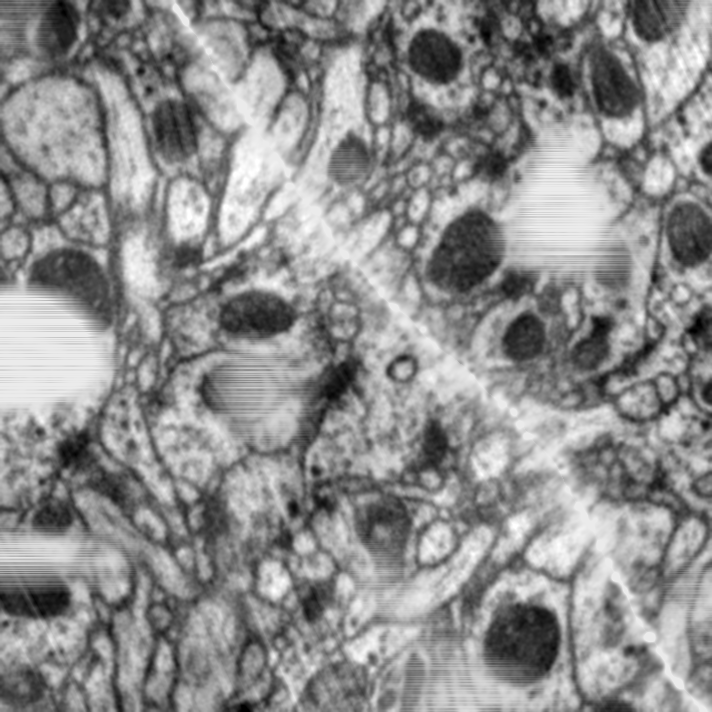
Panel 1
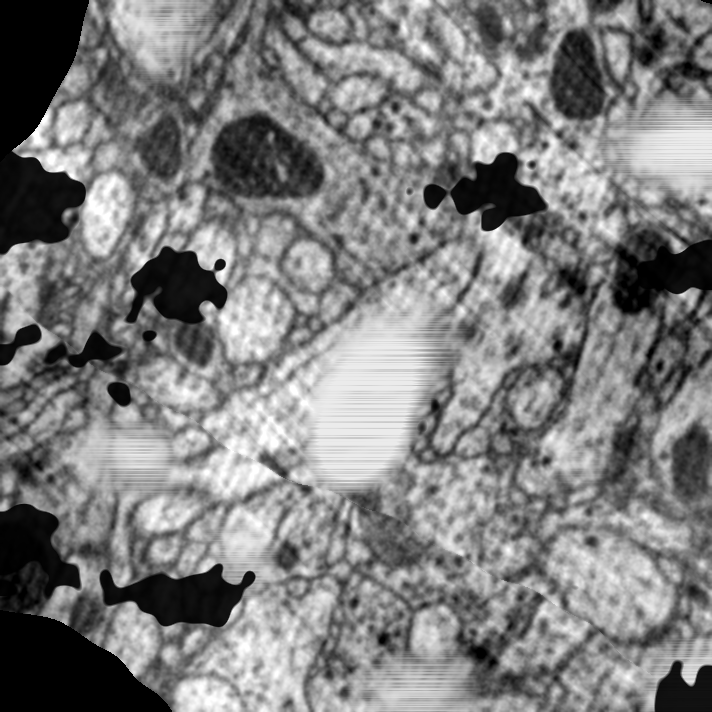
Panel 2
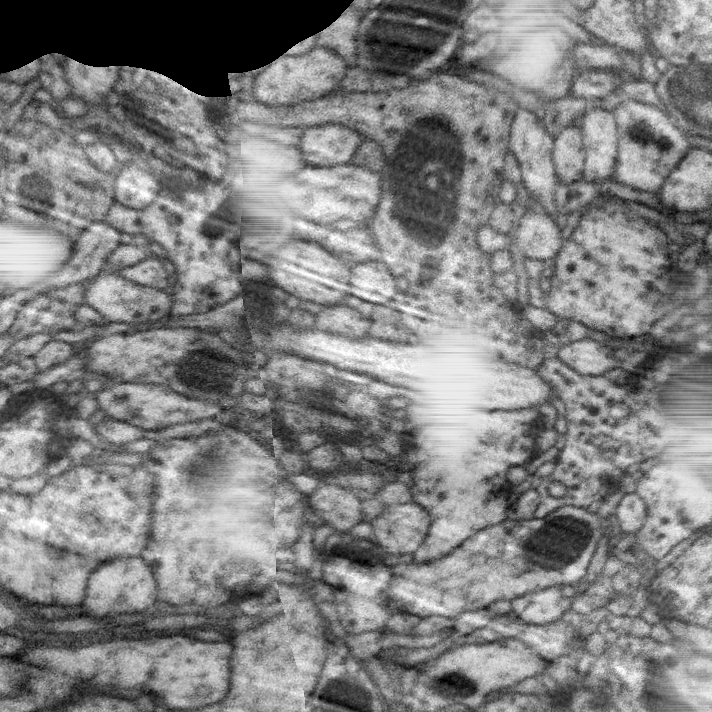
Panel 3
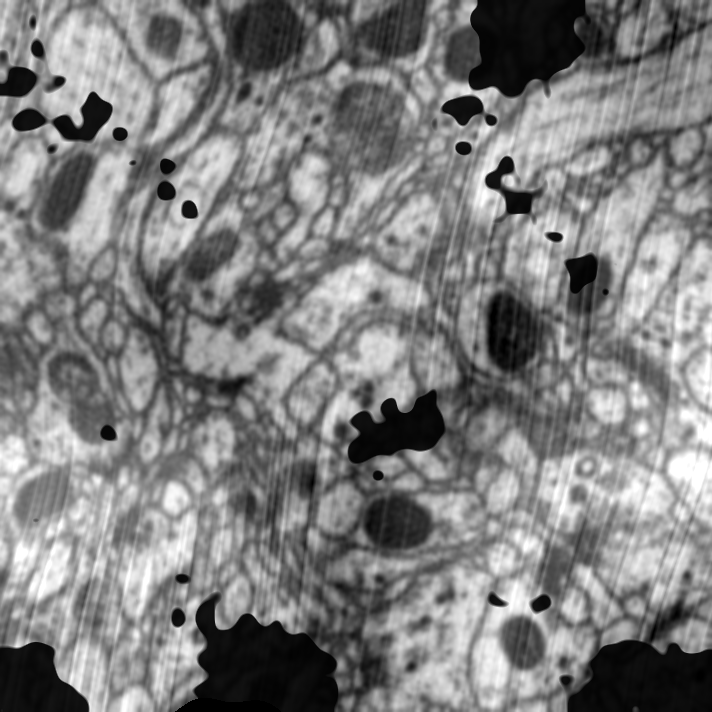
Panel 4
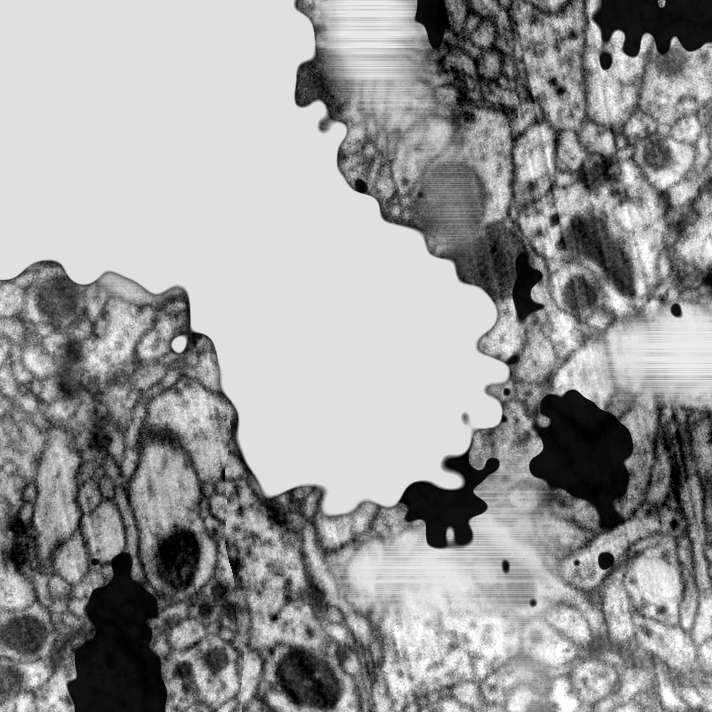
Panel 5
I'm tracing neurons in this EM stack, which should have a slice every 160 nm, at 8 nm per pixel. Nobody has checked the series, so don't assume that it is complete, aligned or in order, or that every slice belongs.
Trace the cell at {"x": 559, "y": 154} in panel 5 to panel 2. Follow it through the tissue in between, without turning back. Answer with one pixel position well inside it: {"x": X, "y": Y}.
{"x": 188, "y": 441}

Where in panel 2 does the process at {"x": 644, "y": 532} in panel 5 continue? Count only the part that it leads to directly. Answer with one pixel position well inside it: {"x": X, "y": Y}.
{"x": 401, "y": 73}

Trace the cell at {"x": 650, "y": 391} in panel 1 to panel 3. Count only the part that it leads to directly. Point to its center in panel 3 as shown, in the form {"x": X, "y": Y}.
{"x": 325, "y": 143}

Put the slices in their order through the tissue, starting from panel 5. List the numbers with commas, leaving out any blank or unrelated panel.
5, 3, 2, 4, 1

